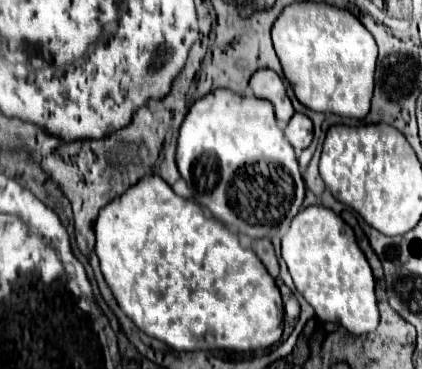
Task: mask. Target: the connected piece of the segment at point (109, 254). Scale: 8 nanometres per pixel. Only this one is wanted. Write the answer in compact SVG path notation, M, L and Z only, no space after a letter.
M147 176L131 186L123 196L109 202L95 222L95 254L107 286L119 308L135 326L151 338L165 342L175 350L213 350L225 348L251 352L271 348L283 334L283 302L275 280L251 248L239 244L239 236L221 222L205 218L197 202L177 196L171 186Z

